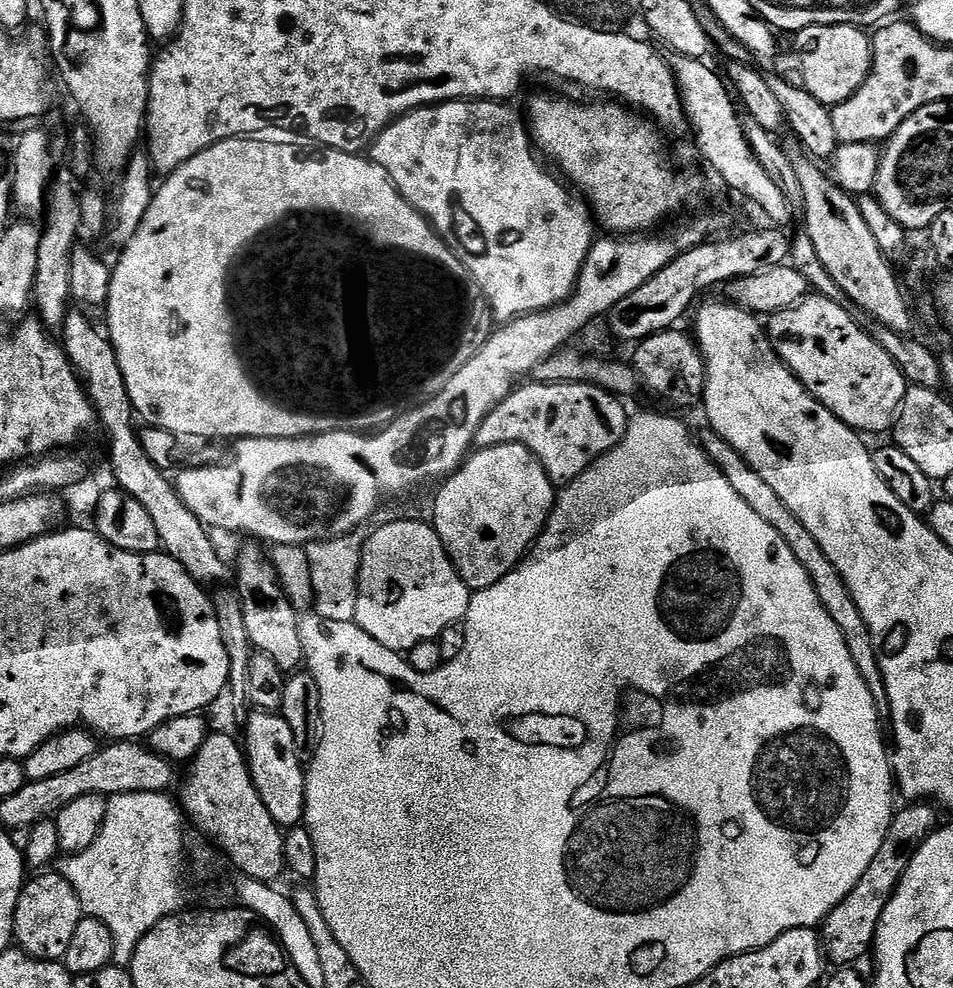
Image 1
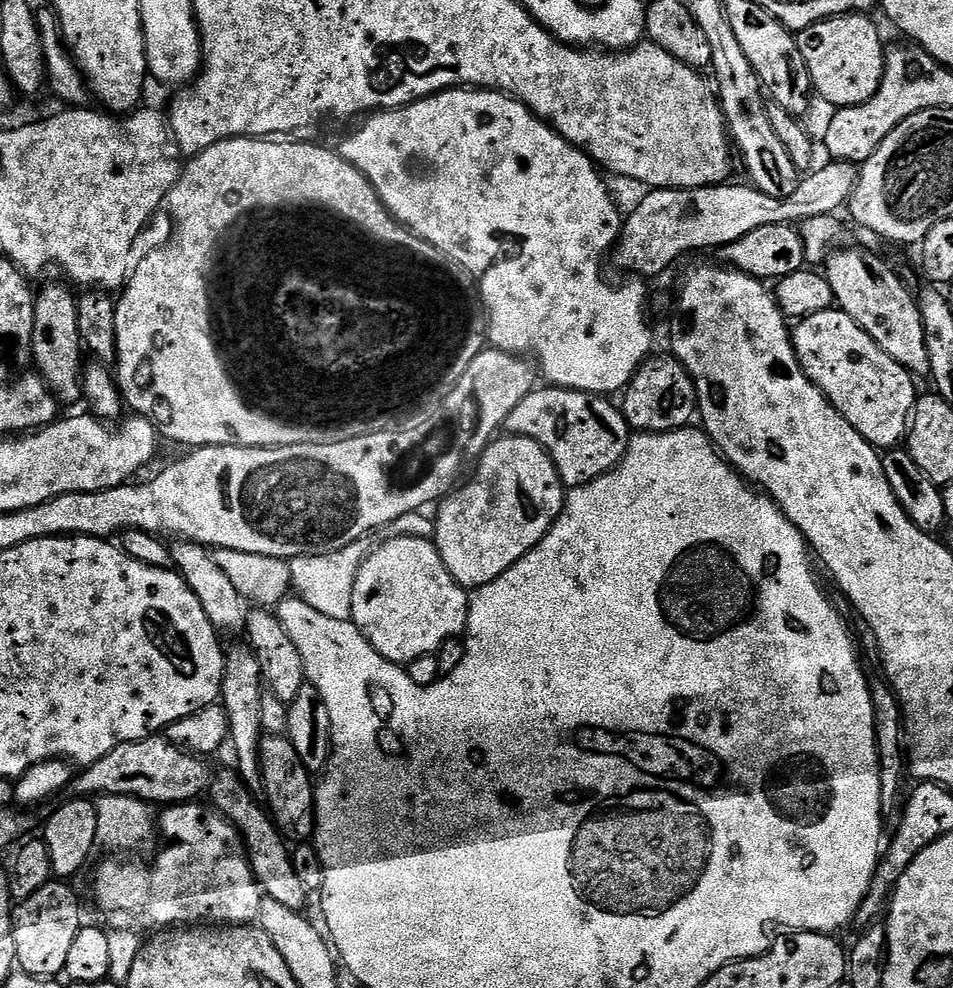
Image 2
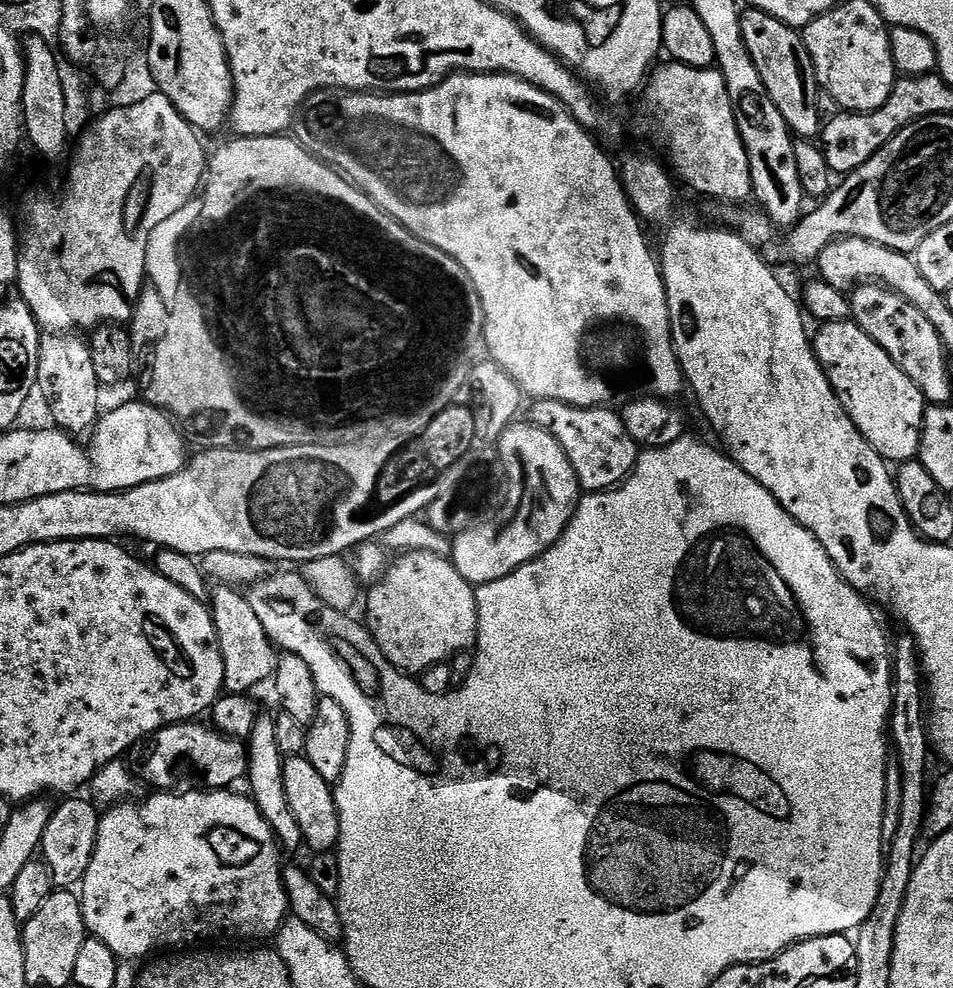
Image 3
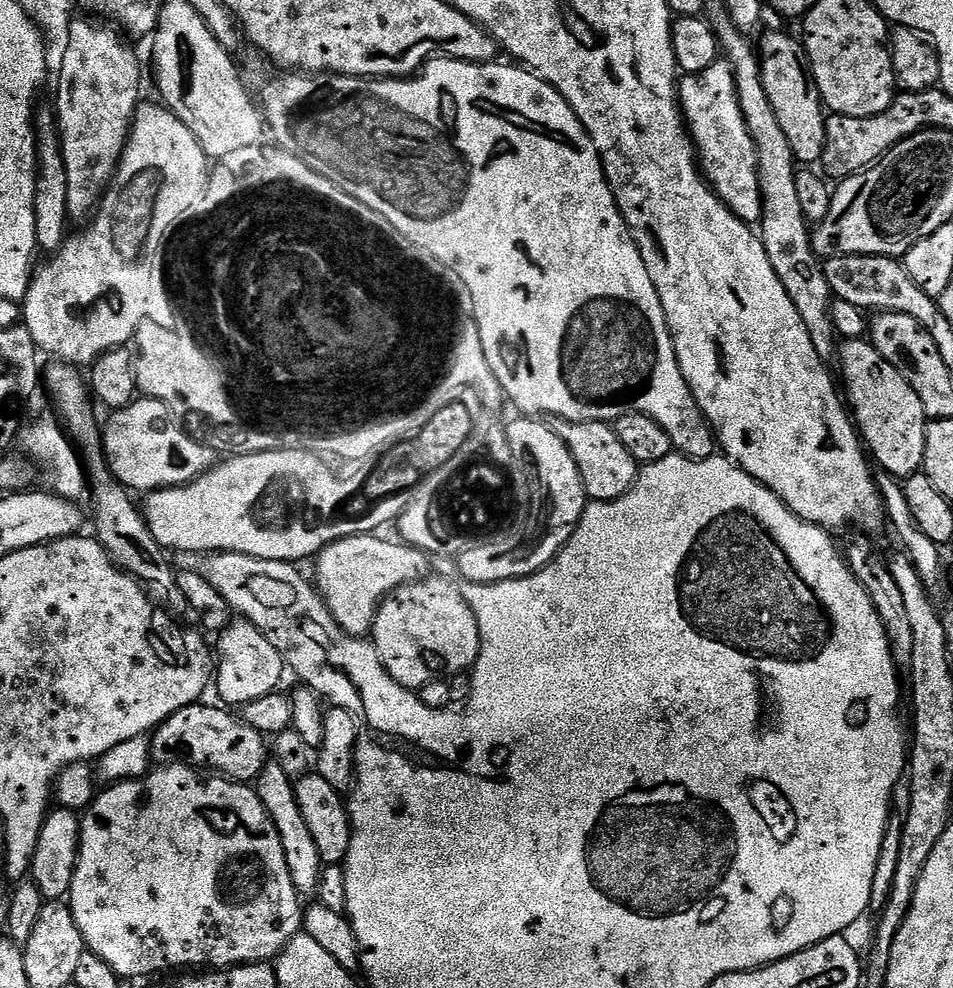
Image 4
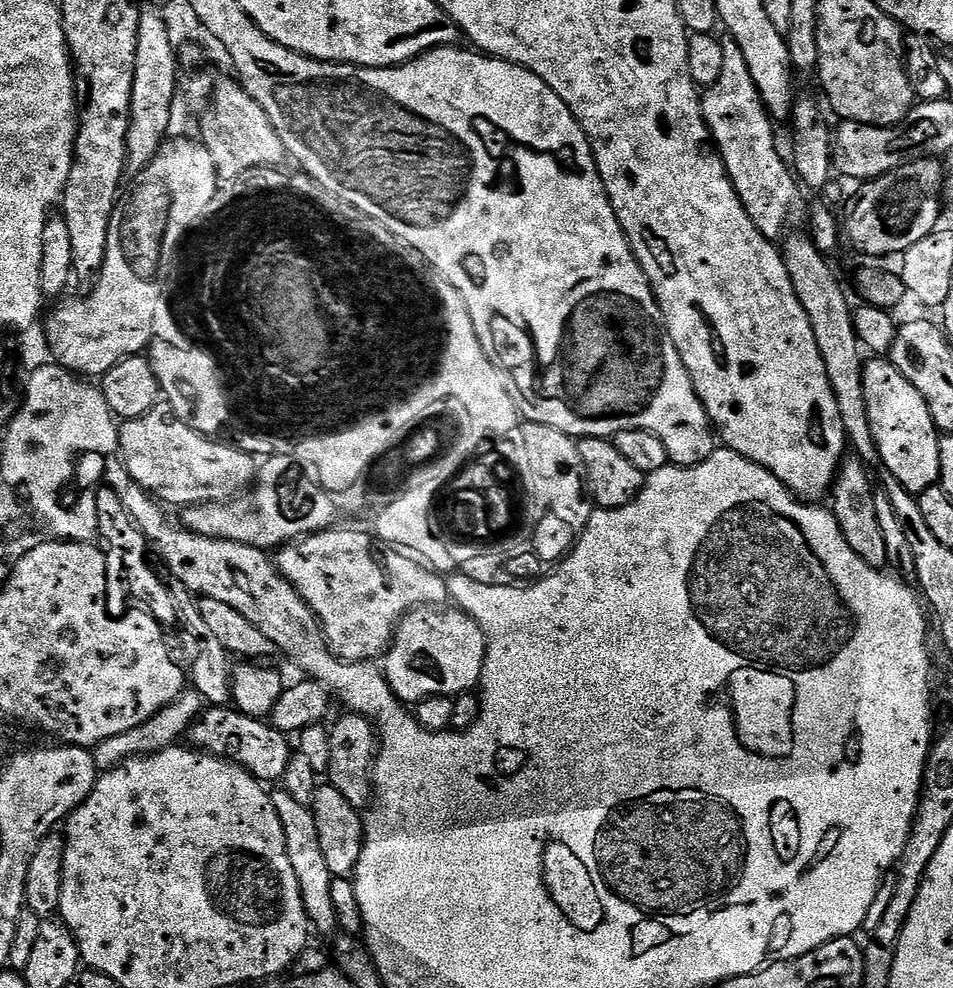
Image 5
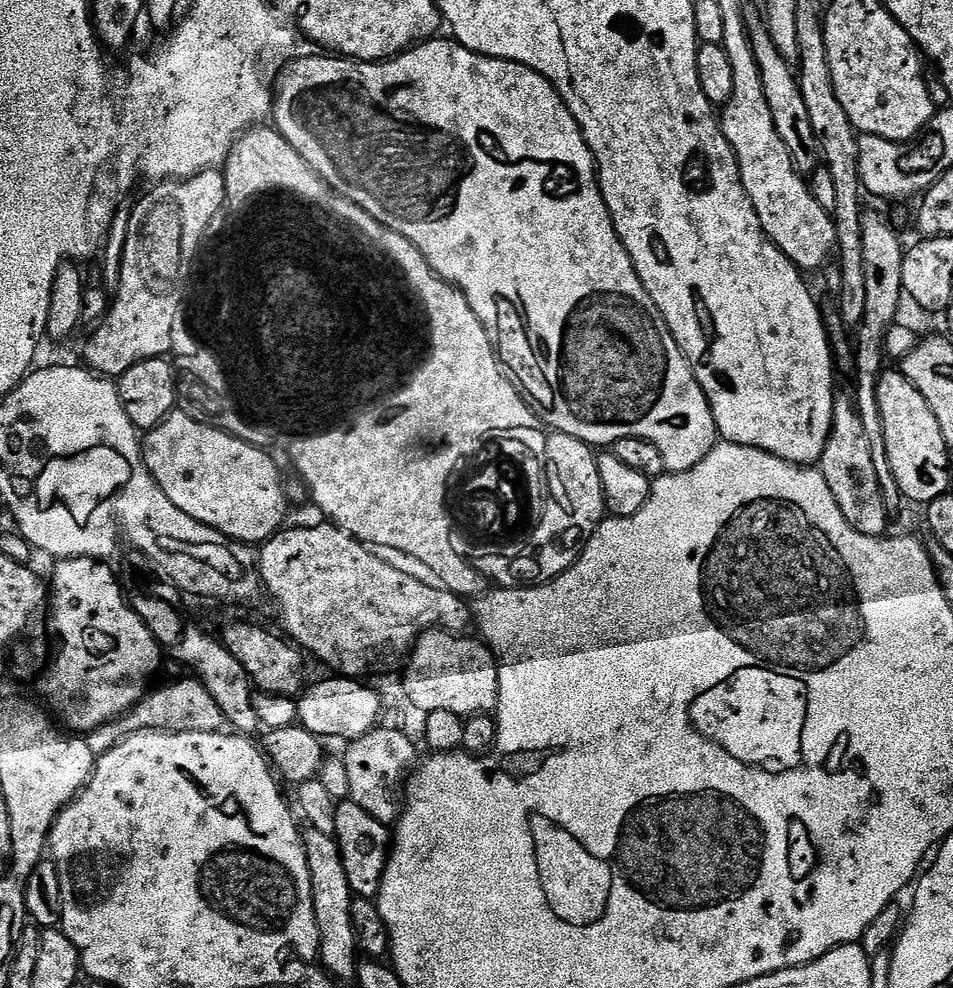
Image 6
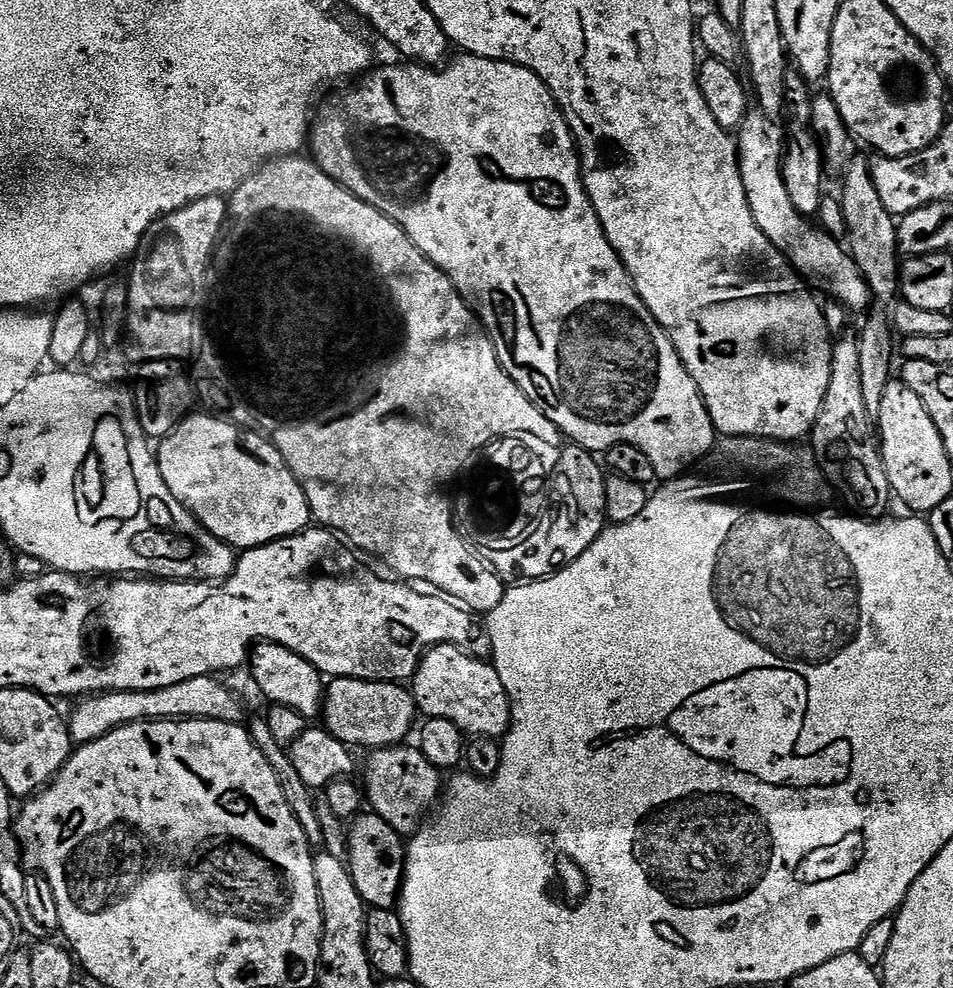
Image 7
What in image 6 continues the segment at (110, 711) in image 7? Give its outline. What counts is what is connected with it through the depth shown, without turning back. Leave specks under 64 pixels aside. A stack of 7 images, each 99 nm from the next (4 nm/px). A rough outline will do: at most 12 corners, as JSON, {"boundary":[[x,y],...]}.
{"boundary":[[195,678],[149,691],[87,733],[96,756],[139,732],[218,732],[226,721]]}

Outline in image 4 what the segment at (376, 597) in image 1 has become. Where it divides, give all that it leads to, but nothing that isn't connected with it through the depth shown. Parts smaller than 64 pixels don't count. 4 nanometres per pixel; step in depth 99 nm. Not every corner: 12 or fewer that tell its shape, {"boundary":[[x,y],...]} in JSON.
{"boundary":[[403,584],[370,639],[404,688],[468,672],[478,622],[457,585]]}

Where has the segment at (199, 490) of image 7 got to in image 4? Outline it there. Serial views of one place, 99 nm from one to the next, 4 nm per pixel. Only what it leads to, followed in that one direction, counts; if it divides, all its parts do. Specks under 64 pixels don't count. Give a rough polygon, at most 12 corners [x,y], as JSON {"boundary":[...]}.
{"boundary":[[137,398],[102,428],[108,466],[141,494],[176,488],[214,453],[162,400]]}

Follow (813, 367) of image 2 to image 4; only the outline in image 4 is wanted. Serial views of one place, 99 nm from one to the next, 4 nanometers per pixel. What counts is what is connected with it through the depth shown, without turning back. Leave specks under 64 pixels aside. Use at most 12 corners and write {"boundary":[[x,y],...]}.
{"boundary":[[867,339],[844,340],[846,404],[889,476],[924,467],[912,384]]}

